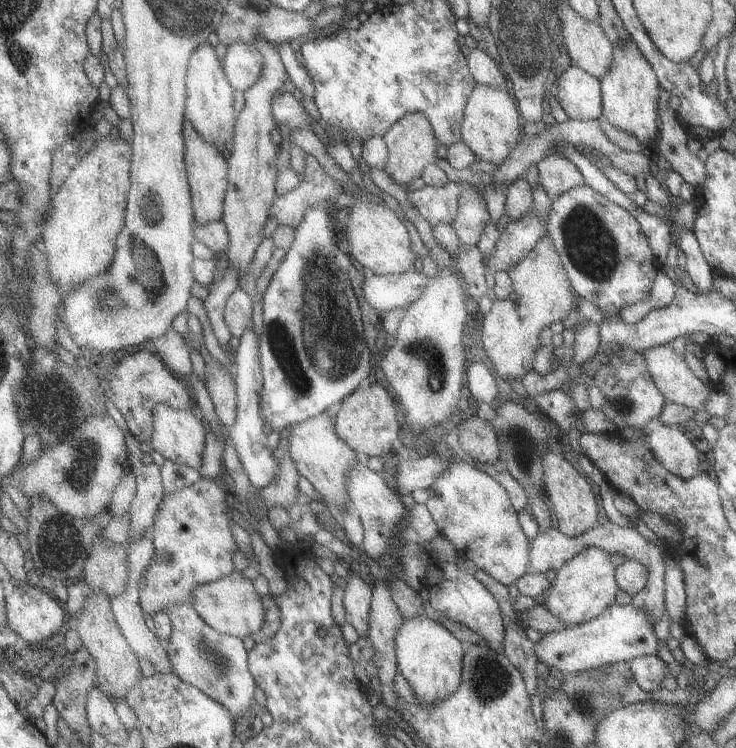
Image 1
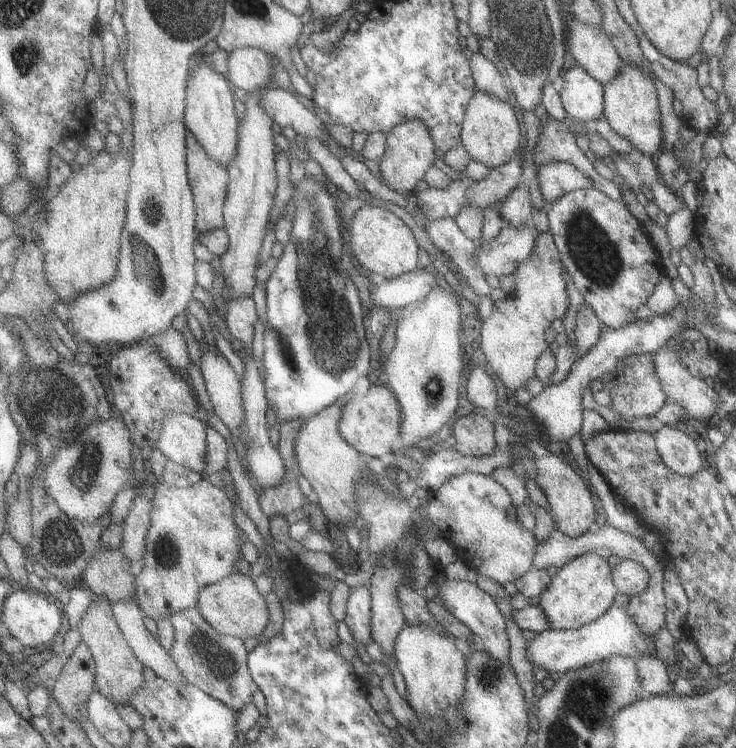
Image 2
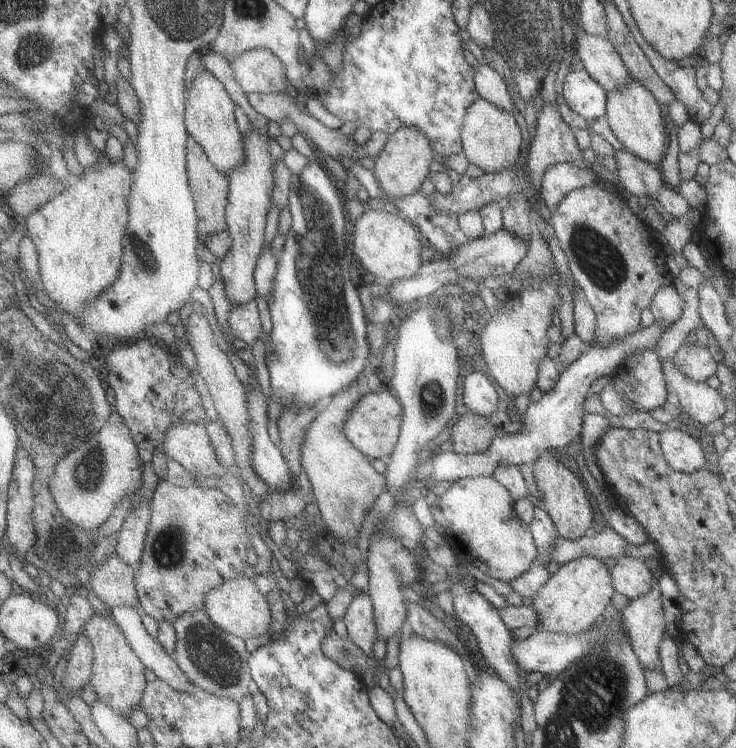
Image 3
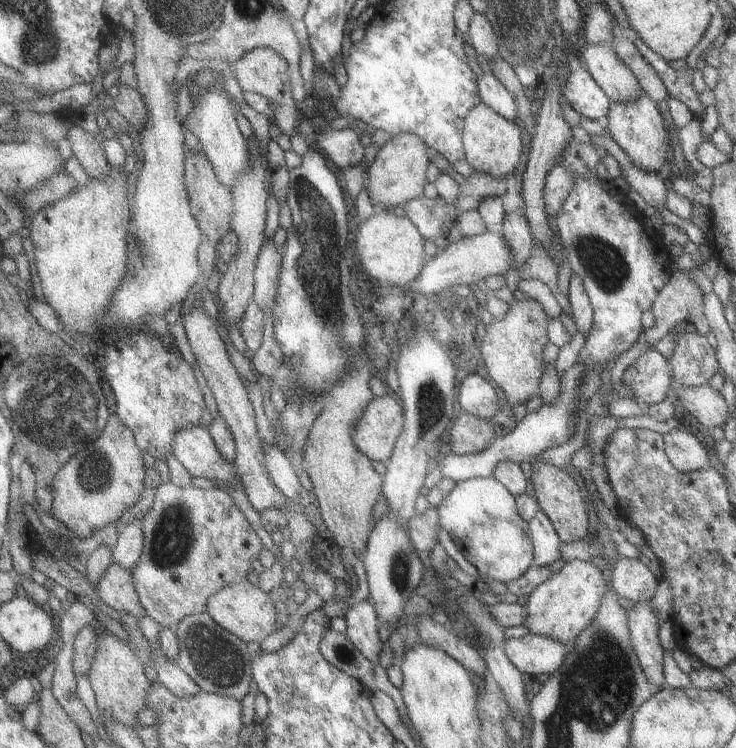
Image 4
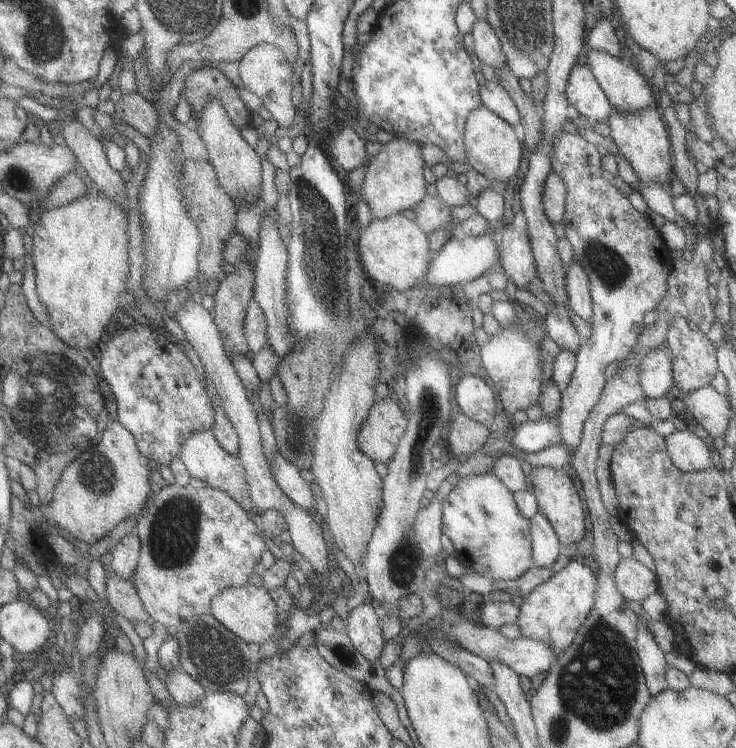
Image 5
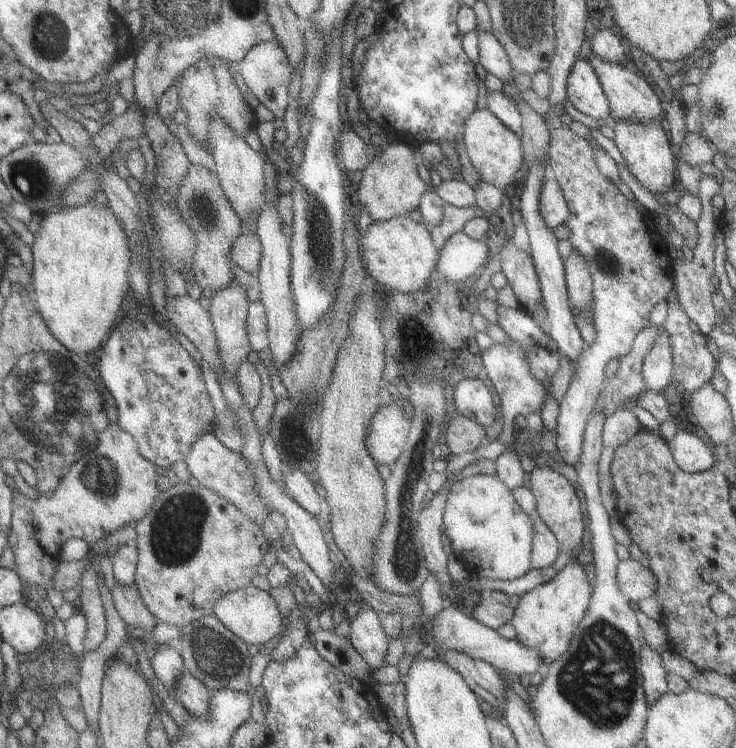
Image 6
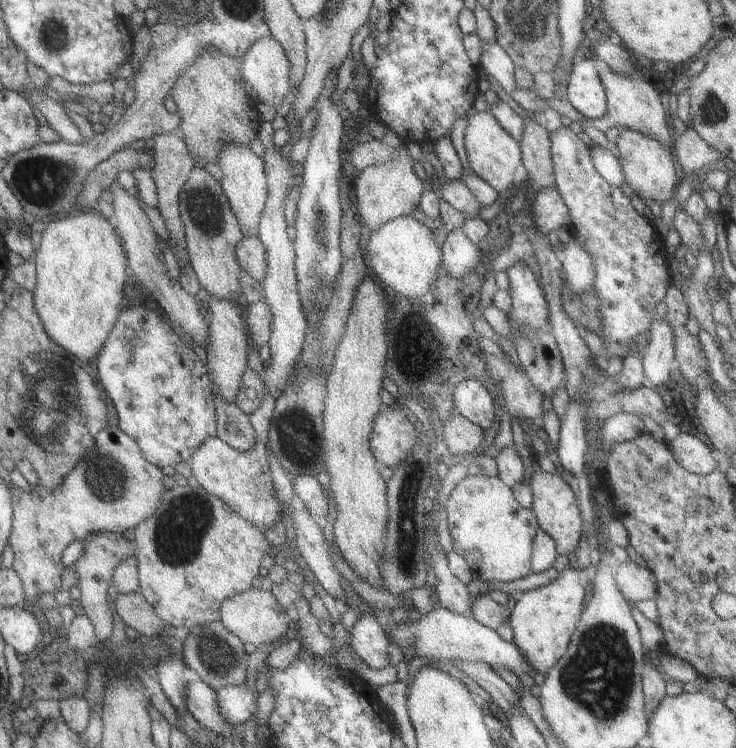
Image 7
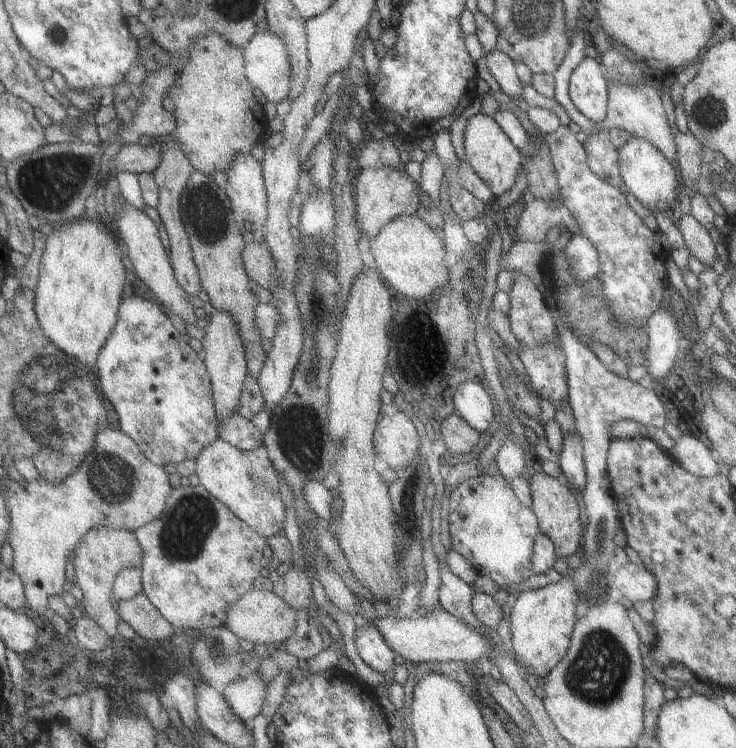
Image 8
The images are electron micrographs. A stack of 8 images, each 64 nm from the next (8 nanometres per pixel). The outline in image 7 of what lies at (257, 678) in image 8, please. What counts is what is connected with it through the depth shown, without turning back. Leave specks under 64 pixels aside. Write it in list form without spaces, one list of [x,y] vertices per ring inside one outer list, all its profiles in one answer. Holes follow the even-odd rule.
[[[246,684],[218,691],[218,702],[221,703],[226,722],[237,727],[254,719],[259,712],[258,698],[262,696],[262,693],[257,688],[256,691],[252,690]]]

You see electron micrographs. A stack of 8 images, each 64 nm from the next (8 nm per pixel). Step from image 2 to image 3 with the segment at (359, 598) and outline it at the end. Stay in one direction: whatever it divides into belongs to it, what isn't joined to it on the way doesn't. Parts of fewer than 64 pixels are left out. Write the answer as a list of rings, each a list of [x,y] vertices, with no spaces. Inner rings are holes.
[[[364,591],[354,598],[344,621],[348,626],[349,637],[371,659],[377,660],[374,644],[378,640],[379,632],[378,624],[376,624],[376,610],[369,591]]]

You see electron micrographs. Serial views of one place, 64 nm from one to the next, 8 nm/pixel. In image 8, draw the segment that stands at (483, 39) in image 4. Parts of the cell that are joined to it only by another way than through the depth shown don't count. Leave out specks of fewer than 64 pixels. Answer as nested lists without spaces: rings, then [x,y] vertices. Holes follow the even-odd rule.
[[[494,48],[490,54],[486,54],[484,62],[488,66],[490,74],[496,79],[495,84],[512,99],[522,95],[524,86],[516,75],[515,62],[498,48]]]

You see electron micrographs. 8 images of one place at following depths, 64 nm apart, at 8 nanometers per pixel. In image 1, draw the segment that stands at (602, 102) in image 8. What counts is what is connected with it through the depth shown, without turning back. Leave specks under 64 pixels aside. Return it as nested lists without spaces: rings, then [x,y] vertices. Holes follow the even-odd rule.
[[[570,65],[555,81],[558,86],[556,98],[570,119],[603,119],[599,78]]]

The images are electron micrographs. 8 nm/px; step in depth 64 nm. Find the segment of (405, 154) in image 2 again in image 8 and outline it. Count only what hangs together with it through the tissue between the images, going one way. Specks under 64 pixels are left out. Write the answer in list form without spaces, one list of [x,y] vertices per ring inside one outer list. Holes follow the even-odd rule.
[[[392,166],[370,167],[359,170],[355,183],[355,197],[358,209],[358,226],[371,238],[382,234],[382,230],[402,215],[414,215],[420,208],[418,184],[403,168],[396,170]]]

